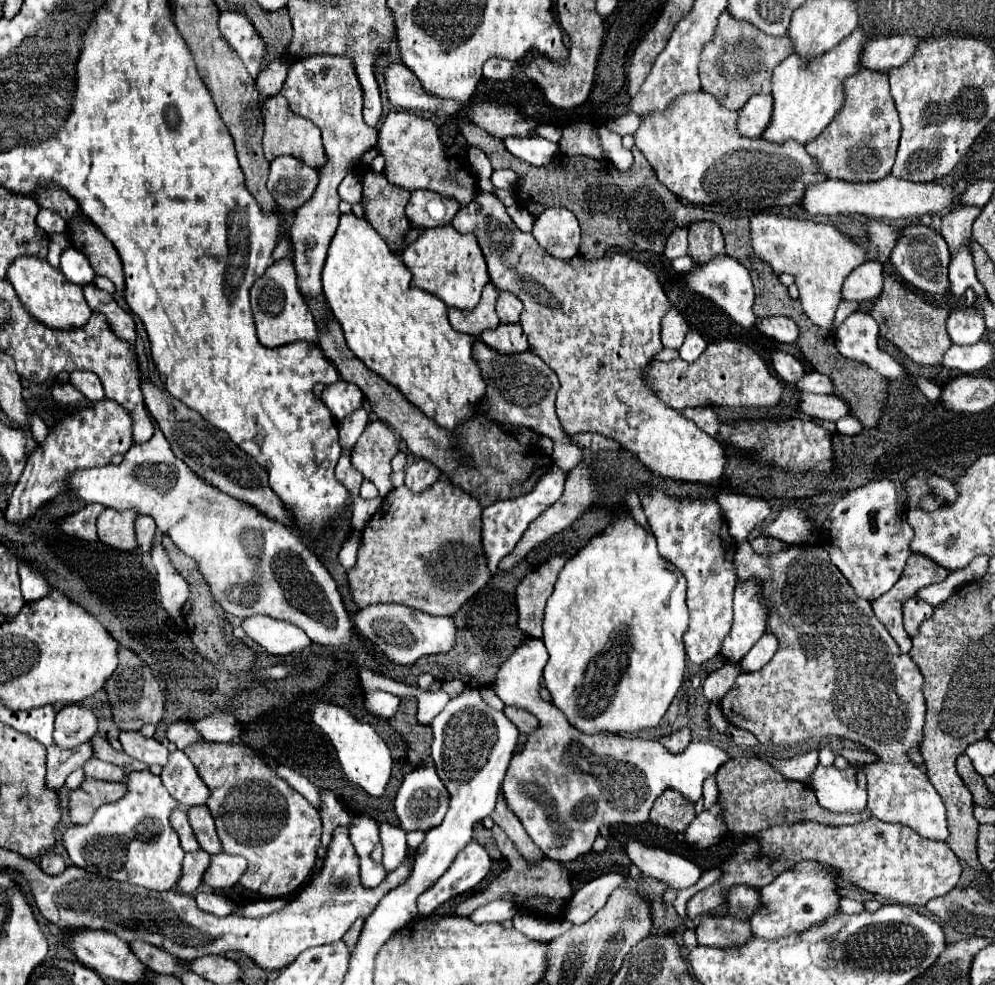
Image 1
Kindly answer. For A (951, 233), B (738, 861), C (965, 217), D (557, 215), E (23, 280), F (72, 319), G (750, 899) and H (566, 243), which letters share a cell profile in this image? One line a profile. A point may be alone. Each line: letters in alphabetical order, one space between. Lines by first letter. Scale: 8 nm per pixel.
A C
B
D H
E F
G

